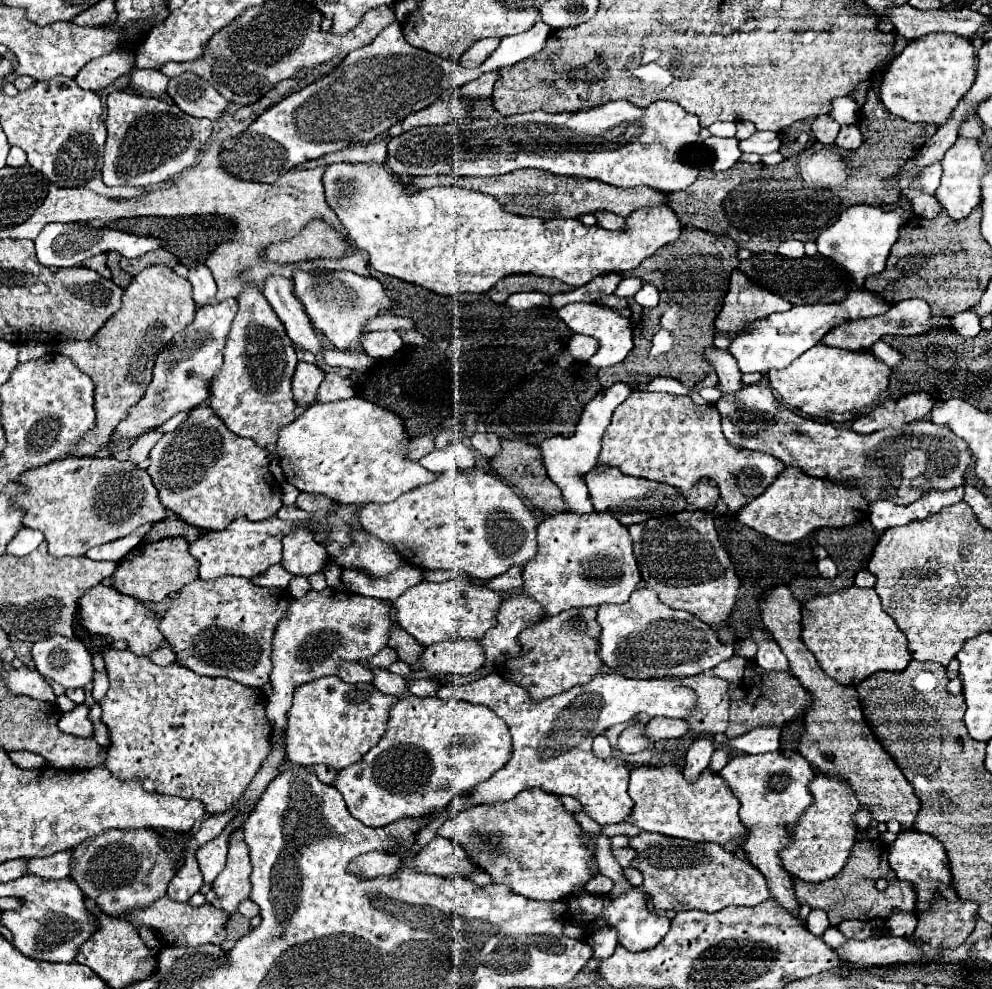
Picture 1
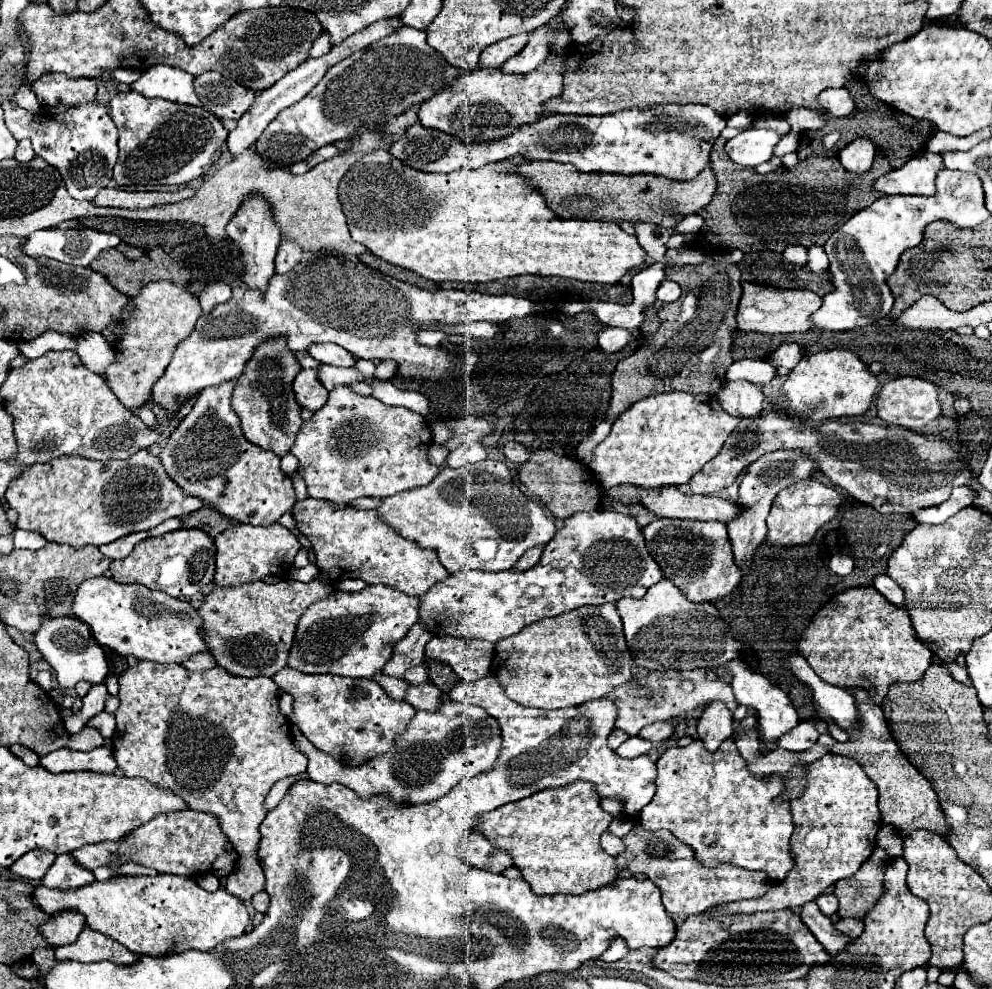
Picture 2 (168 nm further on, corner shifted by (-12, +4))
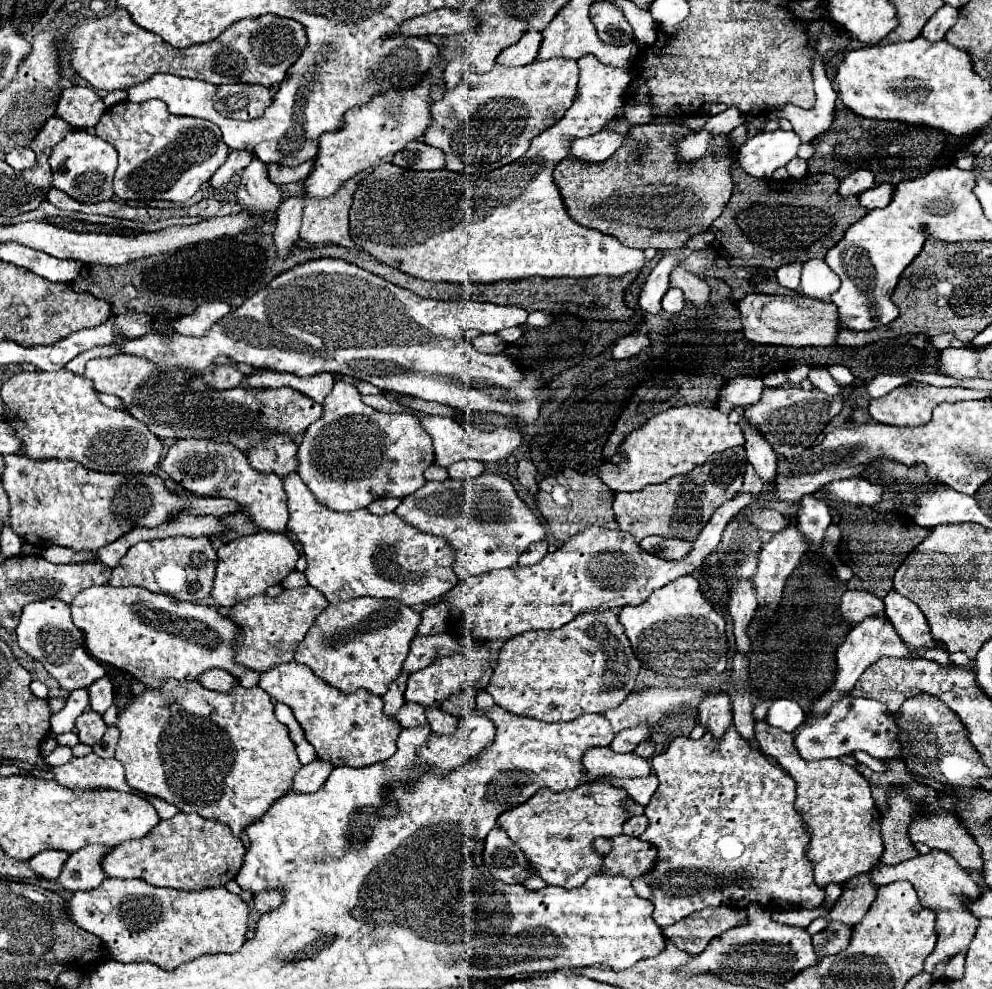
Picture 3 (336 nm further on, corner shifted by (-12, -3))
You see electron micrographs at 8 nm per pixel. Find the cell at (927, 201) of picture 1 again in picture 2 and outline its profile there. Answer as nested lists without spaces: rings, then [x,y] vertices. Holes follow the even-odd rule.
[[[922,153],[904,167],[894,169],[874,181],[874,189],[884,195],[932,195],[936,191],[936,173],[944,167],[942,155]]]

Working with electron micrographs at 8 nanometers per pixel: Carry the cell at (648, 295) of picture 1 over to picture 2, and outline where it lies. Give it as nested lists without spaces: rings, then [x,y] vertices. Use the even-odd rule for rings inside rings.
[[[666,279],[666,281],[658,287],[658,299],[660,299],[662,303],[672,303],[672,301],[676,301],[680,295],[682,295],[682,289],[680,289],[680,285],[674,283],[674,281],[668,281],[668,279]]]

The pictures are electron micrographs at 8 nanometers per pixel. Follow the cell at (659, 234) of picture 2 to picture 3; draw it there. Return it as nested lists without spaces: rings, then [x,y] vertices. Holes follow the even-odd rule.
[[[676,266],[676,268],[670,272],[670,286],[680,288],[680,290],[684,292],[686,300],[692,302],[694,306],[698,306],[698,308],[708,308],[710,288],[708,288],[708,284],[706,284],[702,278],[698,278],[698,276],[686,272],[684,268]]]

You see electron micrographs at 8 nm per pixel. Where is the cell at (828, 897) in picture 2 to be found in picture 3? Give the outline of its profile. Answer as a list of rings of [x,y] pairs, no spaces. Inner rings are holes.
[[[840,884],[826,886],[826,902],[818,910],[830,910],[836,904],[836,900],[840,898],[840,892],[842,892],[842,886]]]

